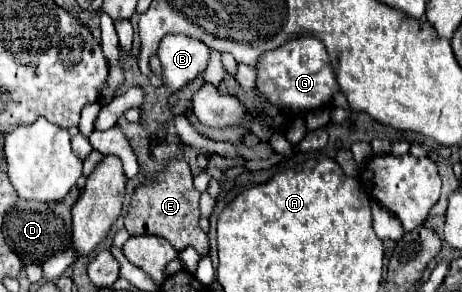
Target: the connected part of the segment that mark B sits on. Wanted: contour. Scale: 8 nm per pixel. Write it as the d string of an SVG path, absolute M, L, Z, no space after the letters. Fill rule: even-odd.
M170 34L158 46L162 64L162 84L168 90L180 90L186 82L194 80L208 64L208 46L184 34Z

